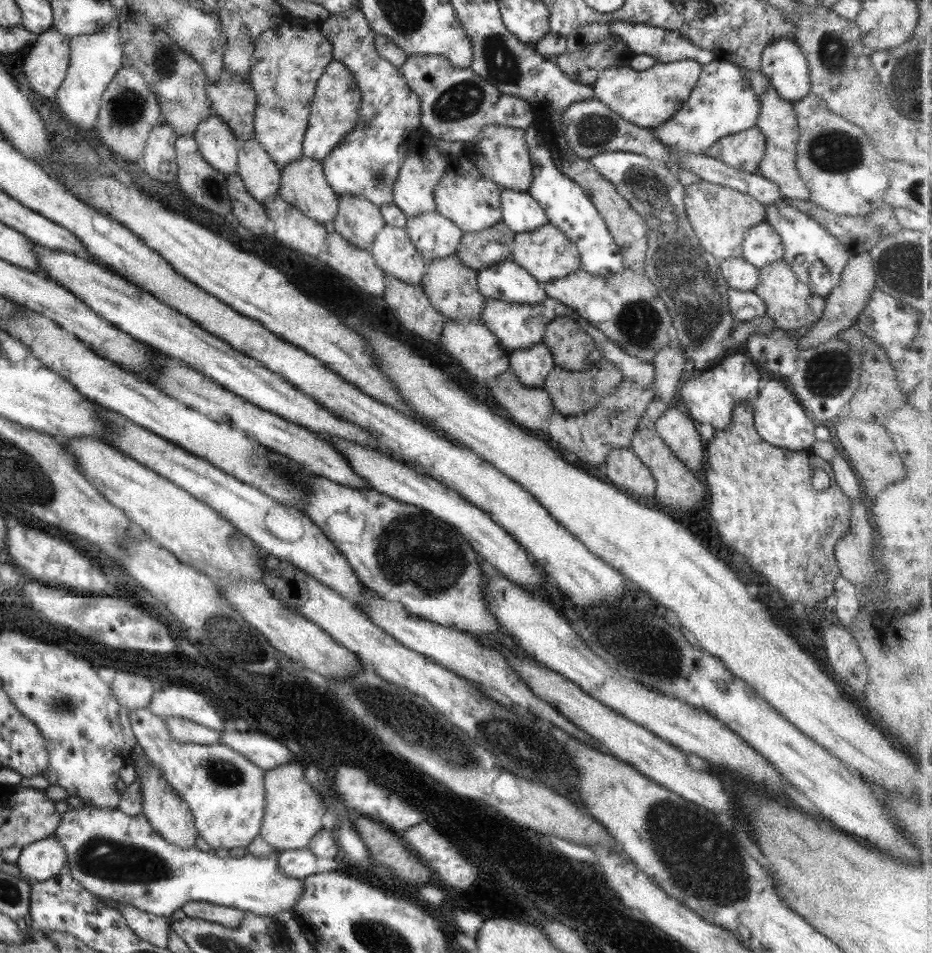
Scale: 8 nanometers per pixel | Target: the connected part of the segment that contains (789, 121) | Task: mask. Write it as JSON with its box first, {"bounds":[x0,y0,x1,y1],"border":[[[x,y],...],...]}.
{"bounds":[741,69,808,201],"border":[[[741,69],[742,75],[746,77],[746,81],[749,81],[749,84],[752,84],[753,91],[756,92],[758,100],[761,101],[761,114],[758,117],[756,126],[766,137],[766,148],[762,162],[759,164],[758,173],[760,173],[760,176],[775,182],[780,187],[781,196],[785,199],[808,201],[808,187],[804,180],[802,180],[796,166],[797,142],[799,141],[800,131],[793,103],[784,100],[775,91],[775,88],[771,86],[767,76],[764,76],[762,71]]]}

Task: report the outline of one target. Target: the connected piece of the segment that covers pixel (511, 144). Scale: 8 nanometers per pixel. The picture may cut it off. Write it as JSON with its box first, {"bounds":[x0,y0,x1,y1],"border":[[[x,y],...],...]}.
{"bounds":[464,124,533,192],"border":[[[488,124],[478,138],[465,142],[464,150],[465,156],[472,159],[481,175],[488,180],[493,180],[502,189],[527,192],[531,187],[533,166],[524,129]]]}

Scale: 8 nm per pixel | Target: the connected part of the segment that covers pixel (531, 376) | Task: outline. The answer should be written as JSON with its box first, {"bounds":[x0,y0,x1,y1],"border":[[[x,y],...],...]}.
{"bounds":[509,342,554,388],"border":[[[542,342],[532,348],[509,352],[509,370],[528,388],[543,388],[554,368],[552,353]]]}

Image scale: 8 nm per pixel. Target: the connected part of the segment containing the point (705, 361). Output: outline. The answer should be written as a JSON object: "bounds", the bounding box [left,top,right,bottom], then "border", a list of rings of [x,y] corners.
{"bounds":[589,151,737,373],"border":[[[622,151],[602,152],[589,158],[589,161],[606,180],[616,187],[631,208],[638,211],[648,224],[646,226],[648,251],[646,251],[646,263],[644,263],[645,274],[658,289],[659,296],[668,308],[678,340],[680,340],[679,346],[683,348],[685,357],[692,362],[696,373],[700,373],[701,369],[714,368],[714,360],[726,356],[724,352],[731,347],[729,339],[737,320],[730,312],[728,296],[730,288],[720,272],[719,262],[706,252],[692,231],[683,201],[685,186],[680,183],[674,170],[660,163],[658,159],[651,159],[646,155]]]}

